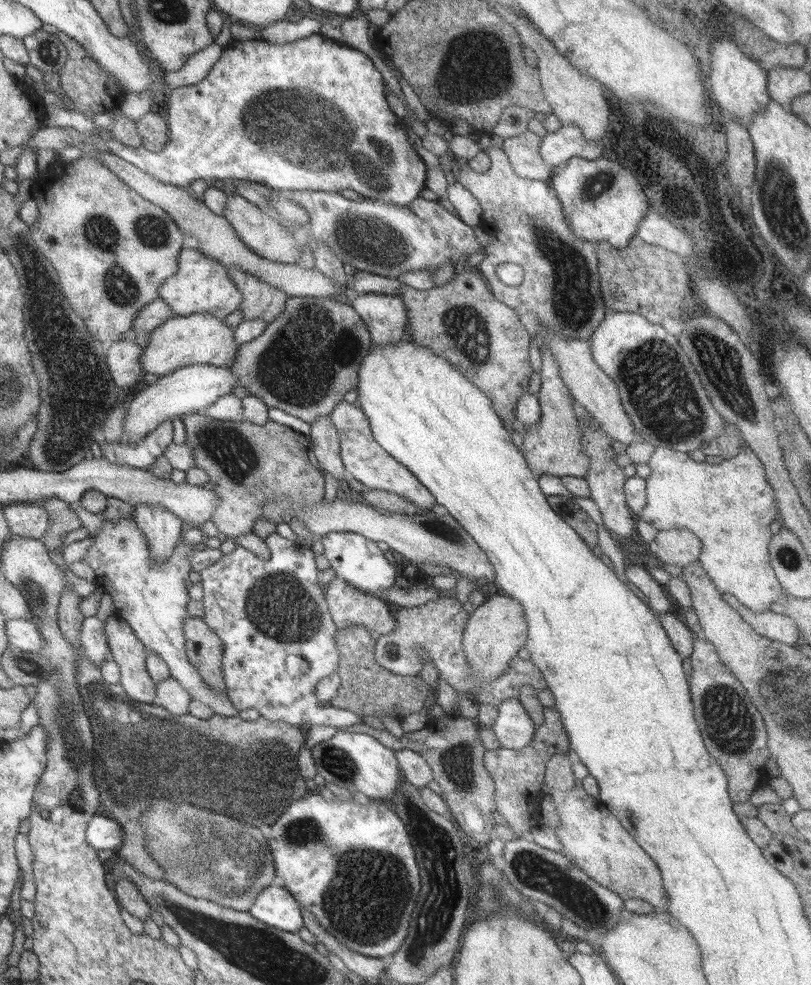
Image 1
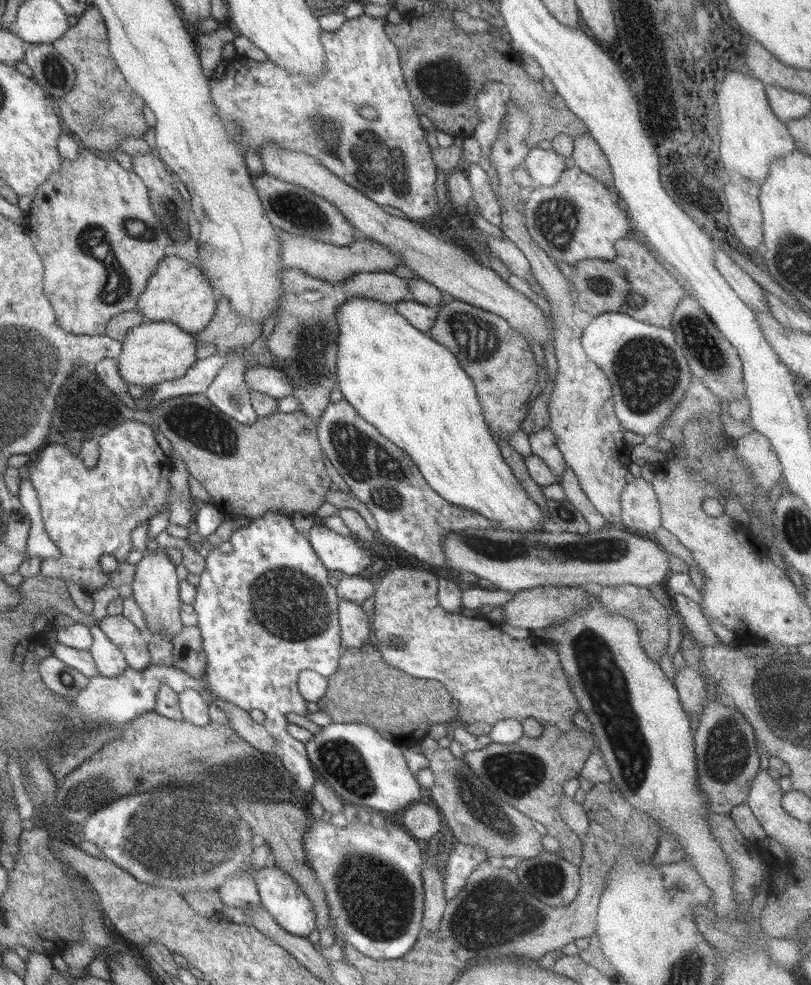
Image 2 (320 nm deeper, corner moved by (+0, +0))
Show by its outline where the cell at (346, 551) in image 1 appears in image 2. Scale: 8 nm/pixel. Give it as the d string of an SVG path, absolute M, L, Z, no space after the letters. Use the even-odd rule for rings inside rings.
M322 524L314 525L307 537L328 571L358 576L360 572L368 570L368 564L372 562L374 549L364 547L352 536L342 536Z

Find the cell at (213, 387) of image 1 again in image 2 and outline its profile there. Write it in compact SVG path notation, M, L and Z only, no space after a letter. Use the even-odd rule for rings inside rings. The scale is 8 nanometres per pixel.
M254 365L245 371L245 381L249 390L269 394L275 399L293 396L294 387L291 378L276 367Z

